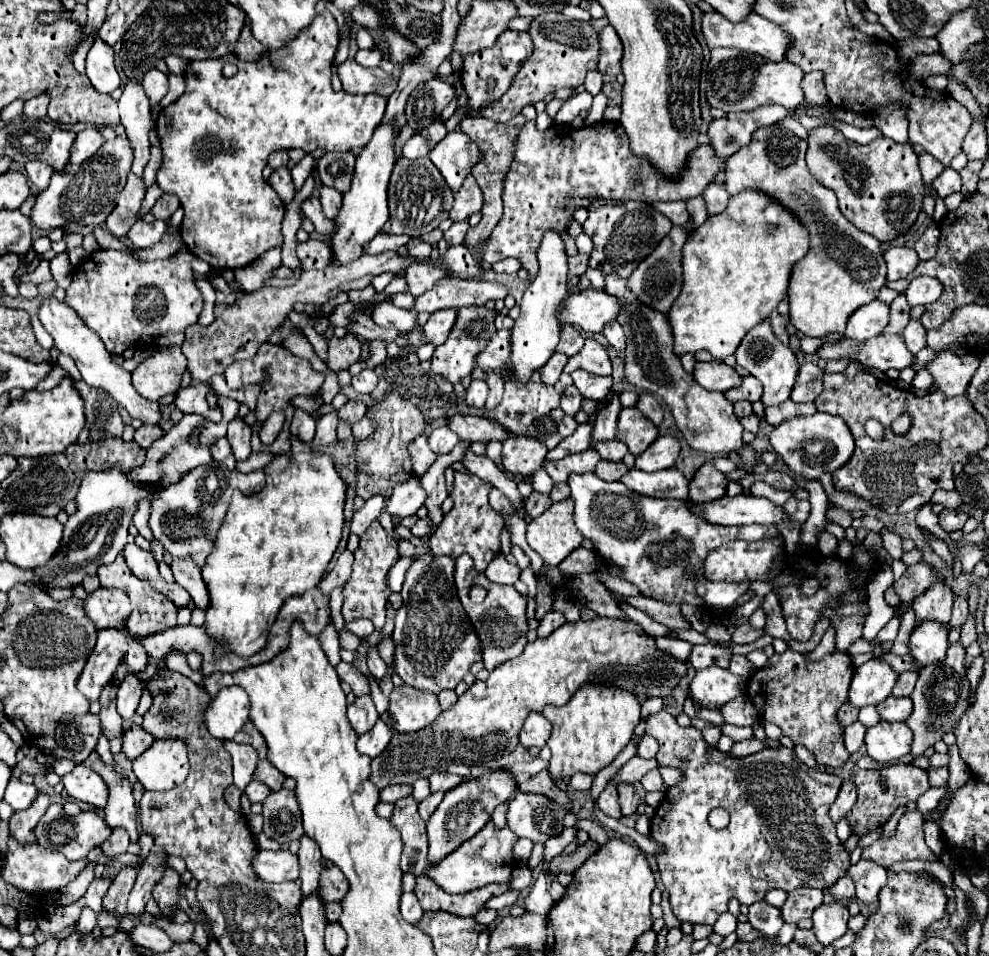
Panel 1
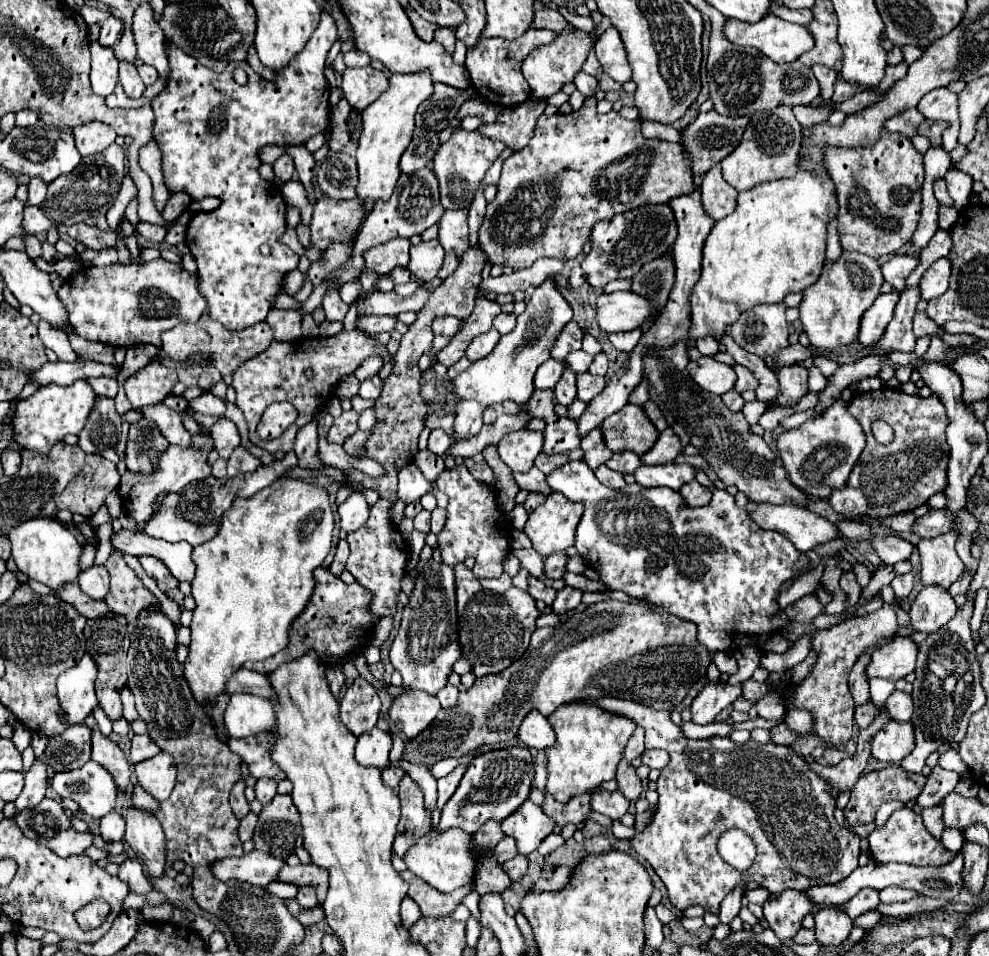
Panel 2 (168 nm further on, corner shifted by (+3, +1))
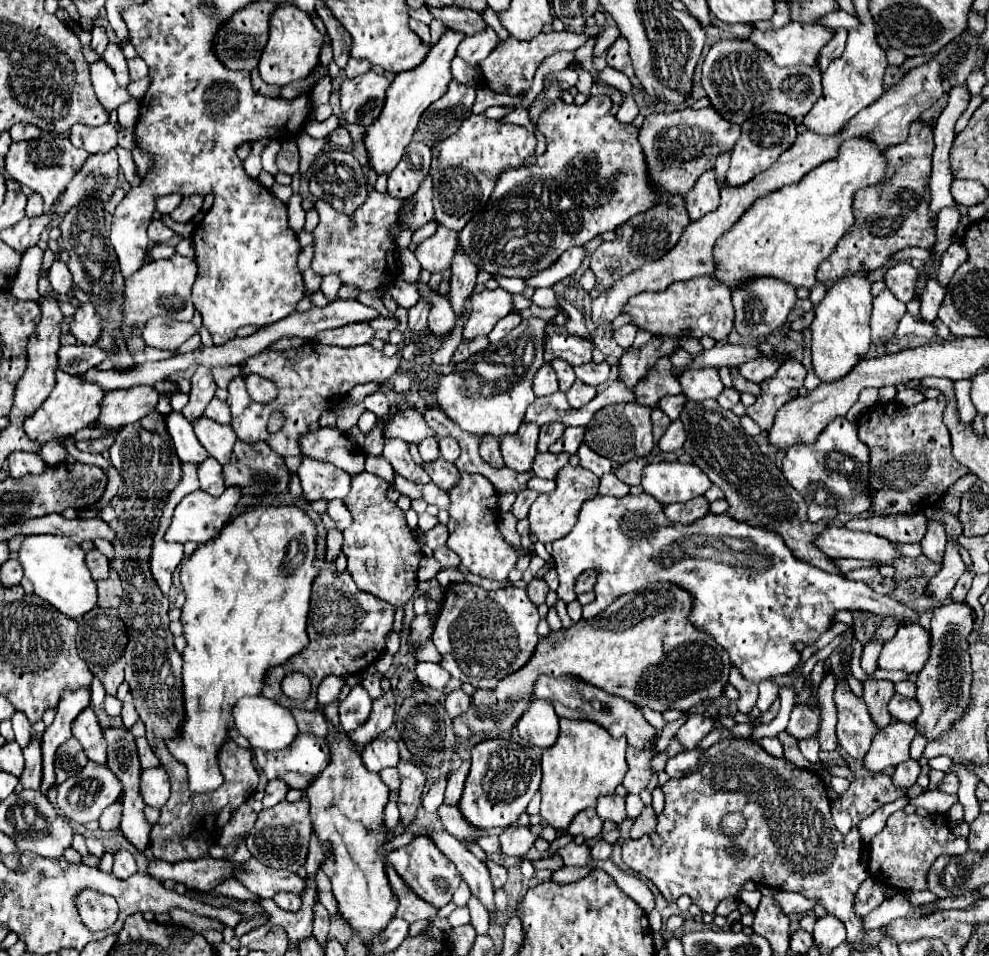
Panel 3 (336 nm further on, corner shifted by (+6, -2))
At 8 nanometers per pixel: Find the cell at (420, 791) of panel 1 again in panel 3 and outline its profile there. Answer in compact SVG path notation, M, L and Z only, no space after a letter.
M441 805L437 815L443 821L443 829L453 833L457 839L463 837L481 837L481 835L501 835L505 829L477 829L473 825L469 825L469 821L461 815L459 807L451 807L451 805Z

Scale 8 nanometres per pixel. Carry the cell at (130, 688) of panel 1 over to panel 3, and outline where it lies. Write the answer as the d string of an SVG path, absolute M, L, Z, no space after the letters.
M125 699L125 701L123 701L121 717L123 717L123 725L125 725L125 729L131 729L131 727L135 725L135 721L139 719L139 715L137 715L135 705L133 705L133 701L131 701L131 699Z

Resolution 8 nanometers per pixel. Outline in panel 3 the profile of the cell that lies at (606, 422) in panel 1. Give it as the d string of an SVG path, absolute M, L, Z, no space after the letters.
M585 443L581 445L581 449L577 451L577 455L581 457L581 467L593 471L597 477L603 477L605 473L615 473L617 467L619 467L615 461L607 461L605 457L597 455L595 451L591 451Z

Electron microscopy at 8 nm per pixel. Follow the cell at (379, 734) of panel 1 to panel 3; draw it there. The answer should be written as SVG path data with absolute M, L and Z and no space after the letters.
M385 735L377 737L375 741L371 741L363 755L363 765L369 769L369 771L375 771L379 773L381 769L385 767L395 767L399 763L399 751L397 751L397 743Z

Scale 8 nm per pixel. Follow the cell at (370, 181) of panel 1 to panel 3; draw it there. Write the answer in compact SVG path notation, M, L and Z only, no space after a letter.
M447 29L441 39L429 49L425 61L411 71L403 71L395 77L395 81L387 89L387 101L381 111L381 117L365 131L365 147L369 155L369 165L375 167L377 173L391 173L393 167L401 161L407 145L411 143L411 135L417 129L421 113L437 101L449 87L451 77L451 59L457 55L459 43L465 39L465 33Z

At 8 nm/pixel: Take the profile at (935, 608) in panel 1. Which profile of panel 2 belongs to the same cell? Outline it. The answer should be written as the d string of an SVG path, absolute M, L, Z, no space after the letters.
M948 532L944 536L922 540L918 544L922 566L920 578L924 586L940 586L948 590L950 584L960 578L960 574L964 572L964 564L954 552L954 542L956 534Z

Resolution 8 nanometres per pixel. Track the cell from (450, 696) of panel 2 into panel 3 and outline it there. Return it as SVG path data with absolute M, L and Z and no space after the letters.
M455 689L451 695L447 695L445 701L445 709L451 717L459 717L461 713L467 713L469 705L471 705L471 695L467 695L463 689Z

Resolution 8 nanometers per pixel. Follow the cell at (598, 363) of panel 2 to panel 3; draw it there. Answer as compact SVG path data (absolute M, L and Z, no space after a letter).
M587 363L587 365L575 367L577 379L581 379L591 387L599 387L601 383L605 383L609 379L609 371L611 371L609 363Z

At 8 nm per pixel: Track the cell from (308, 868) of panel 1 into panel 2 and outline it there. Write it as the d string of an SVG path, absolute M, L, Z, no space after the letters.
M310 884L300 886L296 900L298 900L298 904L300 904L302 908L314 908L314 906L318 906L316 894L314 894L314 890L312 890L312 886L310 886Z

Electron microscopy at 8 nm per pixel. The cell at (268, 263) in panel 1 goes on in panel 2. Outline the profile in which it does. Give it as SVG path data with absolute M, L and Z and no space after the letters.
M292 270L292 272L288 272L288 274L284 274L284 278L282 278L282 292L298 292L300 290L300 286L302 286L302 282L304 282L304 276L302 276L302 272L298 272L298 270Z

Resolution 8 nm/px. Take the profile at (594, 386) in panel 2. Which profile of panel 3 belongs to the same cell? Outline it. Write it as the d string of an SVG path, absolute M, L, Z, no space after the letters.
M575 381L573 387L565 395L567 395L567 401L573 409L581 409L583 405L587 405L595 397L595 393L597 393L597 389L593 389L591 385L581 385L581 381Z

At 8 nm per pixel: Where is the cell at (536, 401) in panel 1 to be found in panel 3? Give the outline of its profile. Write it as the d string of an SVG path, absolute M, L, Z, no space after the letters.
M567 427L565 433L561 435L561 439L557 439L549 451L551 453L577 453L579 445L583 443L583 437L585 437L585 427Z

